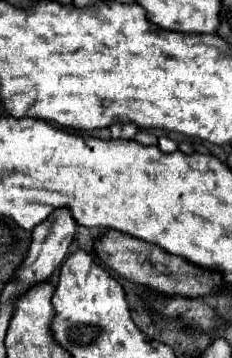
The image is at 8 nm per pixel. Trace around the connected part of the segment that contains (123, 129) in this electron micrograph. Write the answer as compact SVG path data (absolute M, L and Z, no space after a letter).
M126 124L126 126L112 126L110 128L110 132L112 132L112 138L120 138L120 140L134 140L134 136L140 132L138 130L138 126L130 126L130 124Z

